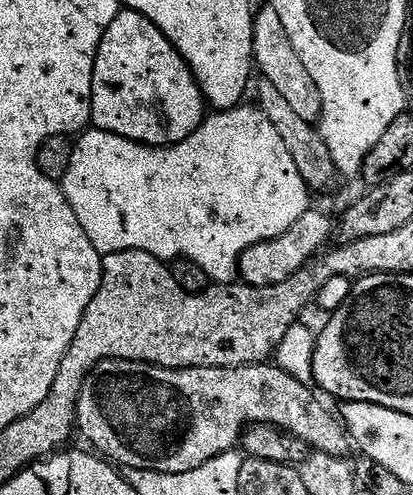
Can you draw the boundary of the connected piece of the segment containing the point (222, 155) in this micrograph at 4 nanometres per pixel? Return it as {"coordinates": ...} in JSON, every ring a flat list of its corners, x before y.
{"coordinates":[[247,103,240,104,234,109,212,112,203,124,197,127,197,131,193,131,193,135,189,135,176,145,143,145,139,141,130,141,121,135,113,135,91,127,74,138,69,171,65,171,61,188,69,207,73,207,73,215,77,215,77,223,81,223,81,231,89,235,89,243,93,243,93,247,99,254,106,255,132,249,145,251,164,263,180,259,192,261,197,263,197,267,201,267,201,271,205,271,205,275,212,282,231,283,236,280,239,272,239,257,246,249,262,241,277,239,277,235,285,235,285,231,289,231,289,227,293,227,293,223,297,223,297,219,301,219,301,215,305,215,307,210,312,208,312,190,308,188,295,162,290,159,279,161,279,155,281,156,283,152,284,147,276,128,259,107,250,109]]}

